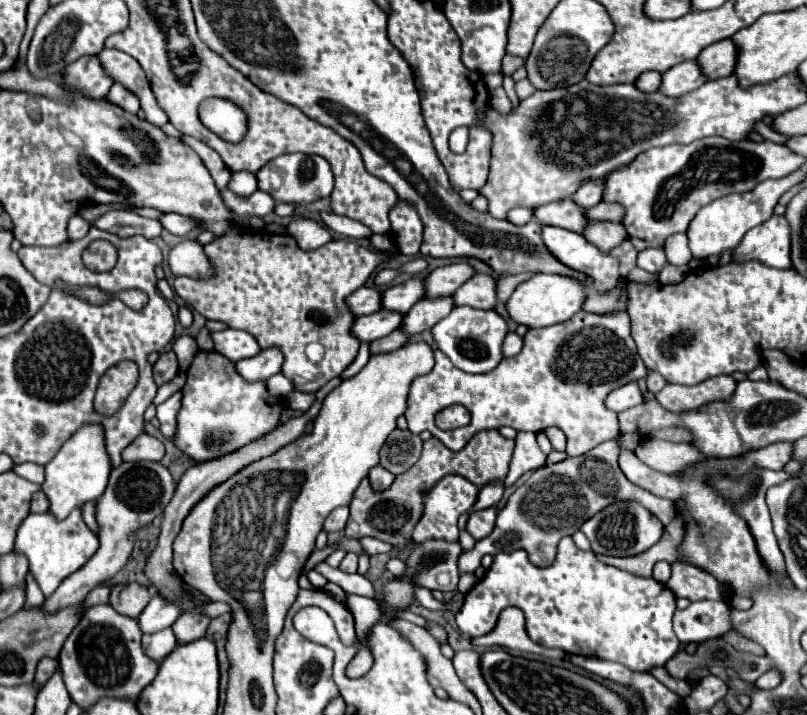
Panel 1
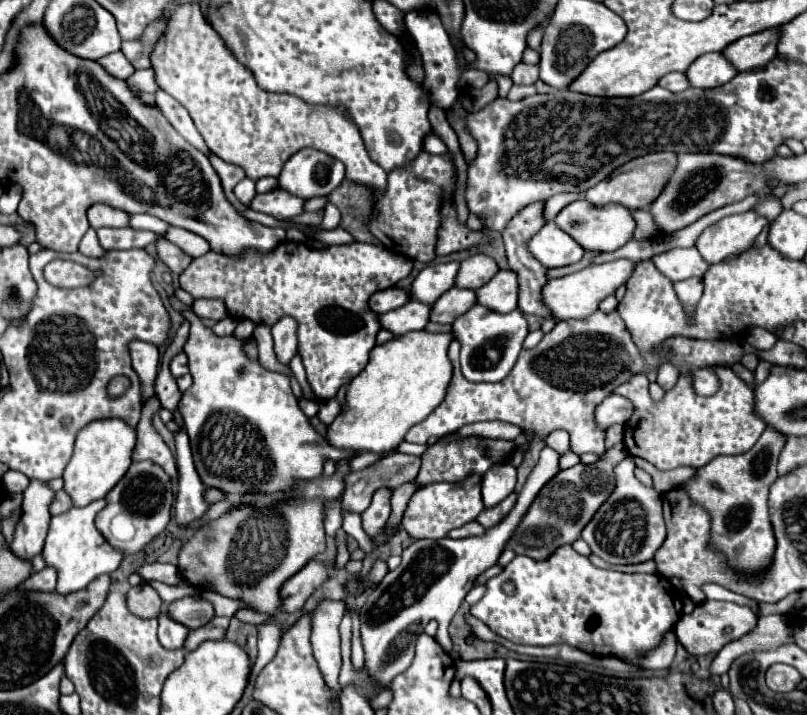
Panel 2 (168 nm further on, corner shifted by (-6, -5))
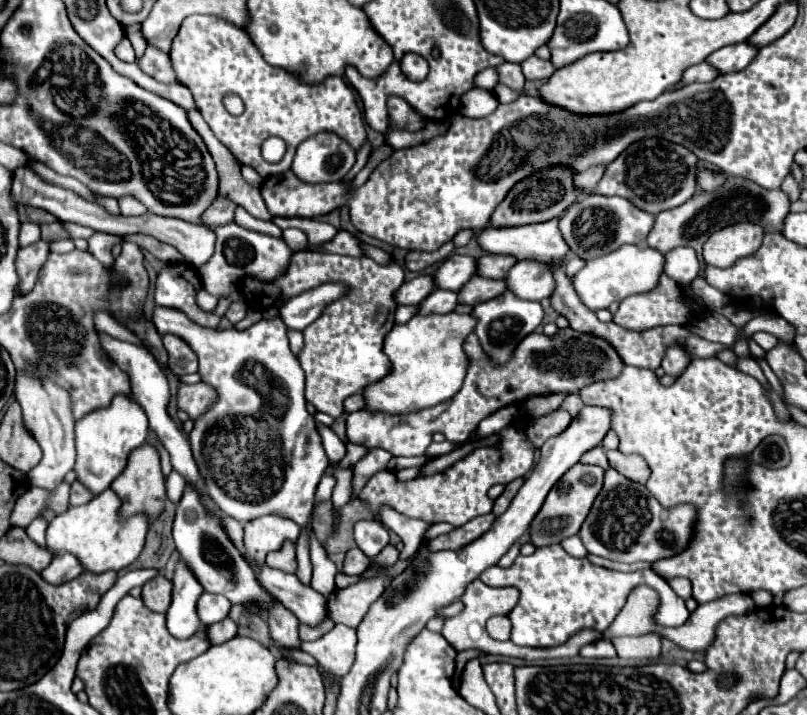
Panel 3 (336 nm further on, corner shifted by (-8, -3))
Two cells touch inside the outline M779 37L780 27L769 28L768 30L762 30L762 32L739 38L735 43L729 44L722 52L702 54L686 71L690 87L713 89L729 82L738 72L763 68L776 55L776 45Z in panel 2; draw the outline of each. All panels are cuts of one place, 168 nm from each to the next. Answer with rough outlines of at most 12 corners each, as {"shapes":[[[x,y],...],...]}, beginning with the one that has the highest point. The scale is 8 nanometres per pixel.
{"shapes":[[[780,27],[739,38],[722,54],[738,72],[776,55]],[[722,52],[702,54],[686,71],[692,88],[726,84],[738,69]]]}

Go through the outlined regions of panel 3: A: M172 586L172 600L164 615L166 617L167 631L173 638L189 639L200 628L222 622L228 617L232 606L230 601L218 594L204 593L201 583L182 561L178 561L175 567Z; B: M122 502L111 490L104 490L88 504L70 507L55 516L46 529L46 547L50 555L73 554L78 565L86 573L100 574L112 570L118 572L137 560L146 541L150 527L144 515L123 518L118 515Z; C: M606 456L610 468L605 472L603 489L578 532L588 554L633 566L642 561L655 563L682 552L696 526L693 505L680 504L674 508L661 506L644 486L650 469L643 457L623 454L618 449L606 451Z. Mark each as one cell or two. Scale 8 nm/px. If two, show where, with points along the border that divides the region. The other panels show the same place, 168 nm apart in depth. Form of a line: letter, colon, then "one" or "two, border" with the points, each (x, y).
A: two, border (203, 593), (197, 598), (195, 605), (196, 615), (203, 626)
B: one
C: two, border (610, 467), (614, 467), (633, 481), (643, 485)

